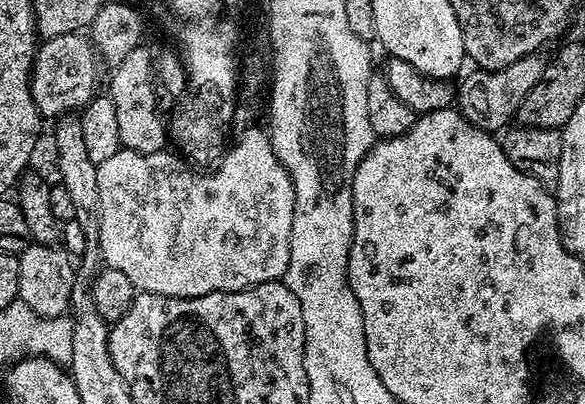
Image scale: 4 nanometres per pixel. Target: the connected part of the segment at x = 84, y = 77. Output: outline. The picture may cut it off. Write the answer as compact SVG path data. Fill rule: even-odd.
M80 34L60 35L44 40L33 57L33 73L29 76L31 97L42 120L53 121L58 117L83 109L98 94L97 63L99 56L92 42Z

